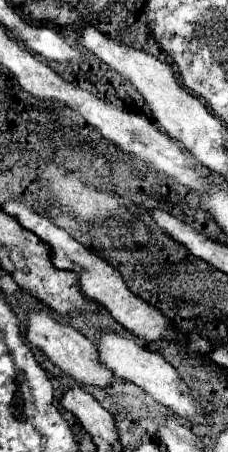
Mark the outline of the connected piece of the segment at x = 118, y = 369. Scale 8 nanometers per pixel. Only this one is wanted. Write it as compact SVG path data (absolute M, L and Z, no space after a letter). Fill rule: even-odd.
M106 331L96 339L96 349L98 349L98 361L104 367L108 367L116 379L126 379L126 381L136 383L146 393L150 393L154 397L154 401L158 401L160 405L172 409L178 415L188 417L192 423L206 423L202 405L198 405L190 397L190 389L180 381L176 369L172 365L168 365L158 353L146 351L146 349L138 347L132 339L122 337L118 333L112 333L112 331Z

